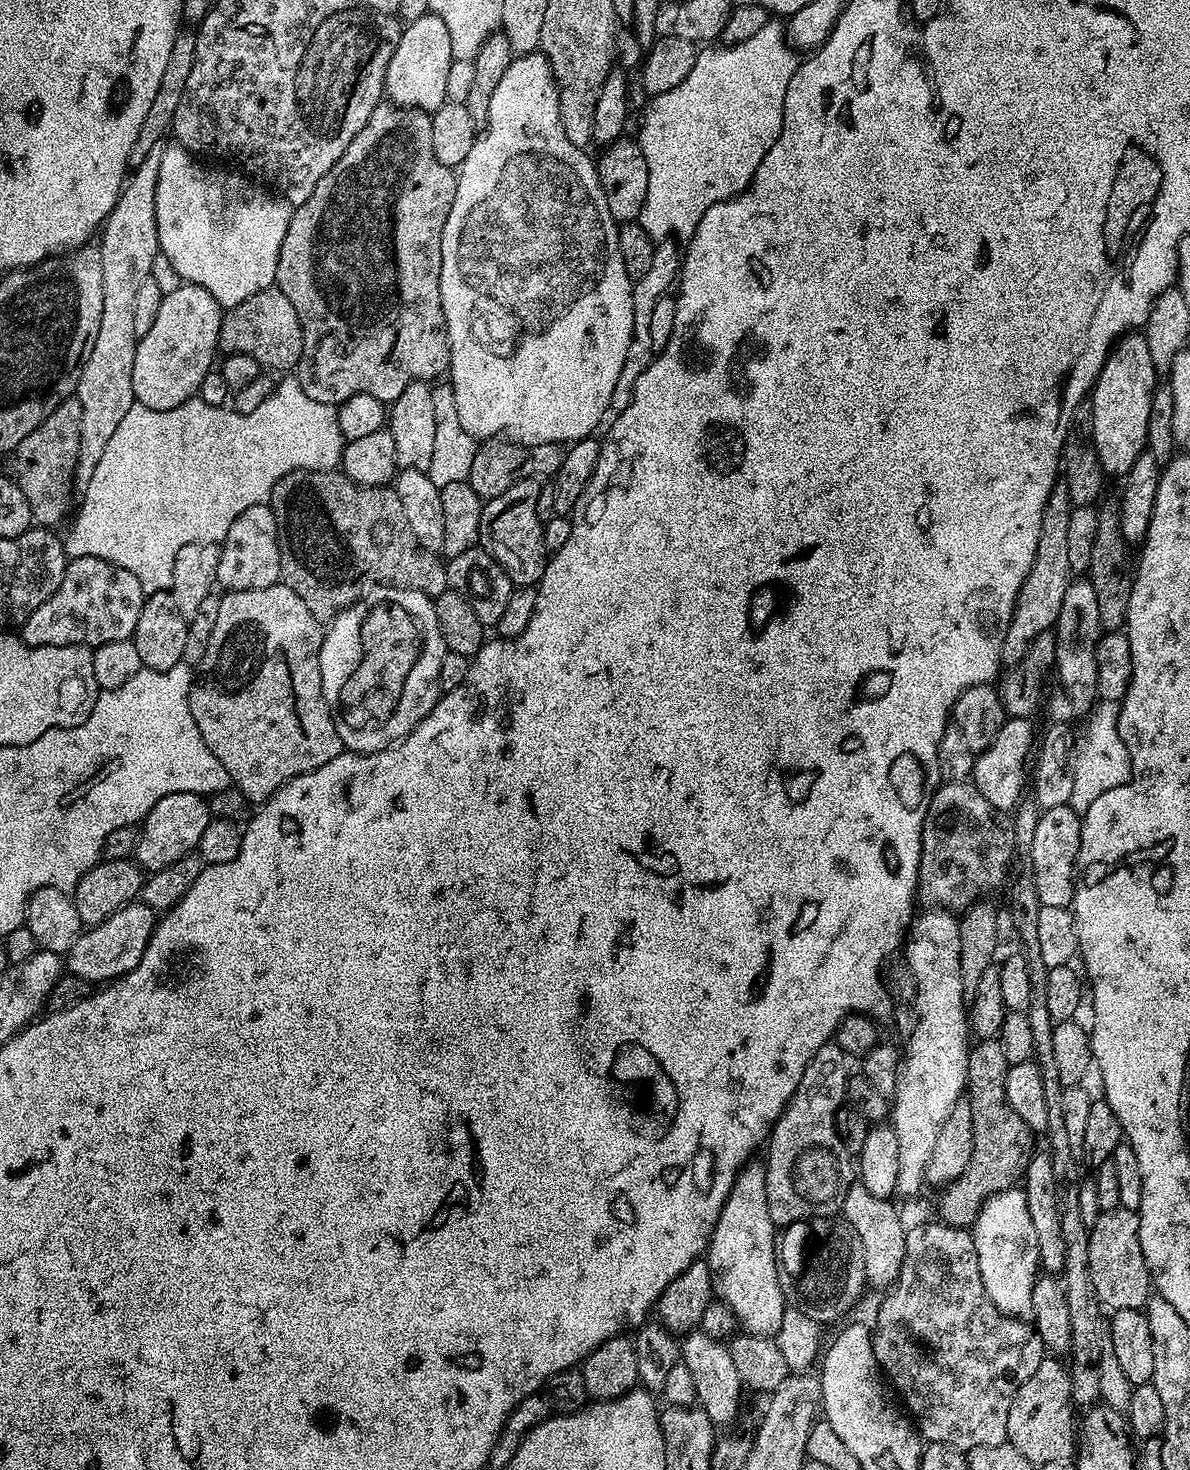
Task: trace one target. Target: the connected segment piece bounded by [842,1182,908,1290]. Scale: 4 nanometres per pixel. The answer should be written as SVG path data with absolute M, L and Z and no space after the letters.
M853 1182L848 1187L848 1193L844 1199L843 1219L847 1220L850 1226L854 1226L858 1238L862 1238L862 1254L866 1258L864 1278L869 1289L891 1288L902 1266L908 1233L906 1224L900 1221L900 1216L892 1203L891 1199L874 1198L874 1194L870 1194L870 1190L866 1190L866 1186L859 1182Z

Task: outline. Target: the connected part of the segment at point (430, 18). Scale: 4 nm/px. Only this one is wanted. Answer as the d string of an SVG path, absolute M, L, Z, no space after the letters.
M429 14L411 21L401 31L400 41L386 70L384 91L387 99L400 108L441 108L448 100L446 81L452 61L450 30L446 30L446 22L442 22L442 18Z

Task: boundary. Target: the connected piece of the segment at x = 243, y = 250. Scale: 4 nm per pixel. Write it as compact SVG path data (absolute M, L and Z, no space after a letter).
M179 146L171 147L163 149L158 170L156 221L160 256L168 259L169 266L181 276L181 281L205 288L224 310L238 306L264 288L273 287L293 205L283 198L259 192L255 188L257 185L243 175L240 177L232 172L219 172L216 168L203 168L193 153Z

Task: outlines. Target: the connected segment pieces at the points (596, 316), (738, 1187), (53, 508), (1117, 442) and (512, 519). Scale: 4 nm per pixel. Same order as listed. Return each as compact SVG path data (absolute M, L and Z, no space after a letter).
M539 51L517 55L506 74L502 74L502 82L498 82L494 88L494 98L490 98L486 127L488 132L481 131L477 135L470 154L466 154L458 166L454 202L442 234L440 297L450 346L446 376L452 386L458 422L462 422L462 430L475 436L477 441L507 434L513 441L530 448L539 444L568 446L591 437L600 419L612 408L614 386L618 386L618 374L622 374L622 362L626 362L626 350L630 350L630 338L634 334L634 280L622 262L622 254L618 250L618 225L610 214L610 206L606 206L604 188L596 173L593 157L588 157L585 149L574 146L574 142L566 138L560 121L560 92L552 79L548 59Z
M749 1162L740 1169L734 1186L718 1214L718 1222L714 1226L712 1236L708 1239L706 1263L712 1272L714 1292L723 1303L734 1310L739 1327L753 1336L775 1337L782 1326L782 1314L786 1307L786 1297L780 1285L778 1274L778 1227L777 1221L770 1214L766 1198L766 1170L764 1164Z
M75 398L63 400L22 442L14 453L16 485L26 494L33 521L40 526L56 526L72 504L72 488L80 454L82 406Z
M1125 334L1112 345L1104 365L1092 386L1092 444L1105 473L1123 477L1145 451L1150 426L1150 402L1158 387L1158 370L1150 358L1148 337L1144 334Z
M536 478L519 480L480 509L479 547L485 548L508 571L508 577L516 586L539 585L550 559L550 553L544 547L544 524L538 518L536 507L541 485Z

